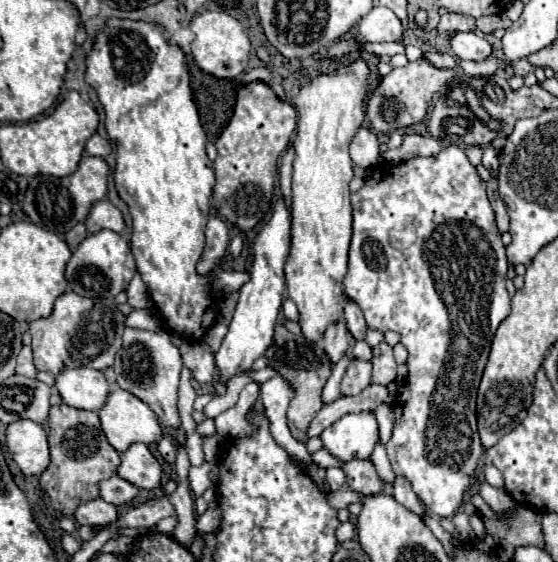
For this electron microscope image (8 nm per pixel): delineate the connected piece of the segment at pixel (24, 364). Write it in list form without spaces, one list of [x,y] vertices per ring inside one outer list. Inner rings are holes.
[[[24,346],[22,352],[18,354],[18,366],[16,366],[16,374],[22,374],[22,376],[28,376],[28,378],[36,378],[36,368],[34,368],[34,362],[32,362],[32,348],[30,346]]]

